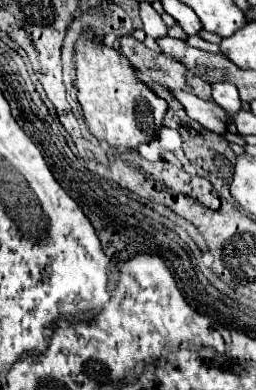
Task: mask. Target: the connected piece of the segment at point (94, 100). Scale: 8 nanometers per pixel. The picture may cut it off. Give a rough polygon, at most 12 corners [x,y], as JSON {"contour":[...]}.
{"contour":[[85,35],[79,103],[97,141],[135,151],[167,103],[131,63]]}

